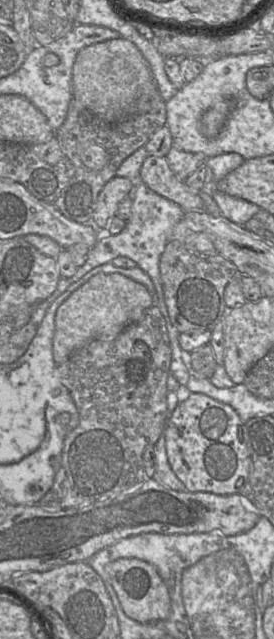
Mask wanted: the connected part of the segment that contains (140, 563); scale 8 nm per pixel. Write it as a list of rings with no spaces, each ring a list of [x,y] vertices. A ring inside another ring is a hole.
[[[104,548],[87,560],[87,563],[101,577],[103,583],[110,583],[114,588],[124,613],[140,623],[155,623],[168,618],[171,612],[171,598],[168,588],[158,570],[150,563],[137,558],[120,558],[111,561],[109,549]]]

